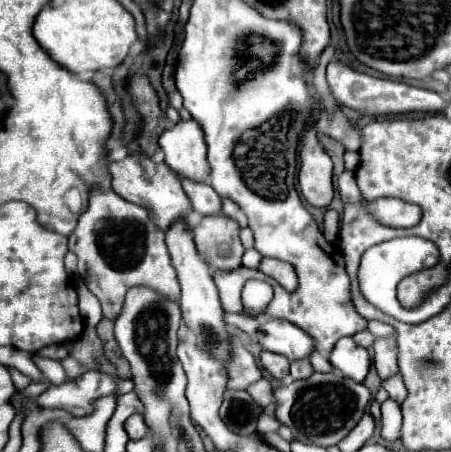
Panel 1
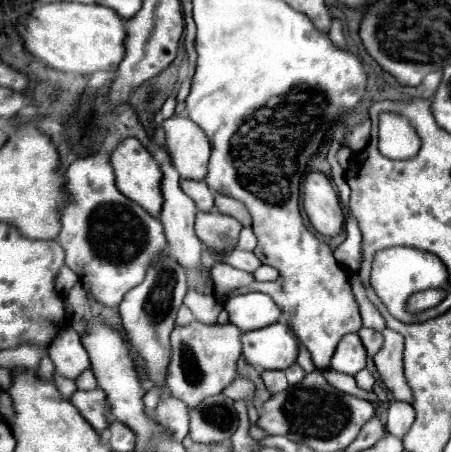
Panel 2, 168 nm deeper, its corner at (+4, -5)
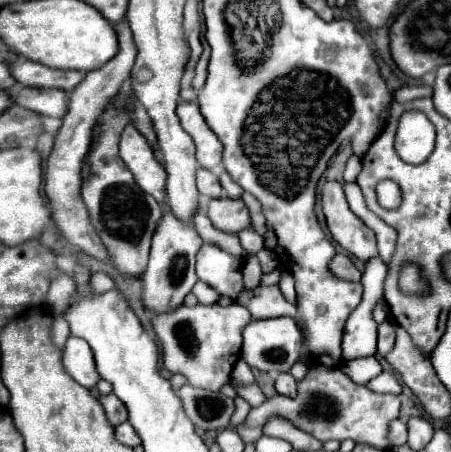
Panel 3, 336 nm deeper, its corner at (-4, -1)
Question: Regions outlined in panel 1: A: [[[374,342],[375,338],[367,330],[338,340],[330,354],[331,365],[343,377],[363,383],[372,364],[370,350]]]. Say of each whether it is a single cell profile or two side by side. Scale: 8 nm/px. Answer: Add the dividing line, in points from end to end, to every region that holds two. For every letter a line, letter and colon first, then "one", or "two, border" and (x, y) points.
A: two, border (352, 336), (351, 338), (358, 345), (364, 346), (369, 350)

